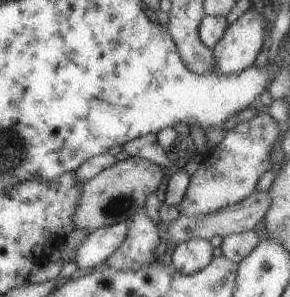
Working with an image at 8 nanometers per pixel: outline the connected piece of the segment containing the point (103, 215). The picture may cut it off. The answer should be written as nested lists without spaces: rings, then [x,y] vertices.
[[[123,156],[114,164],[103,168],[82,185],[78,204],[71,221],[75,228],[92,232],[97,228],[128,220],[133,214],[144,211],[146,196],[155,192],[162,182],[162,168],[156,163],[136,157]]]

